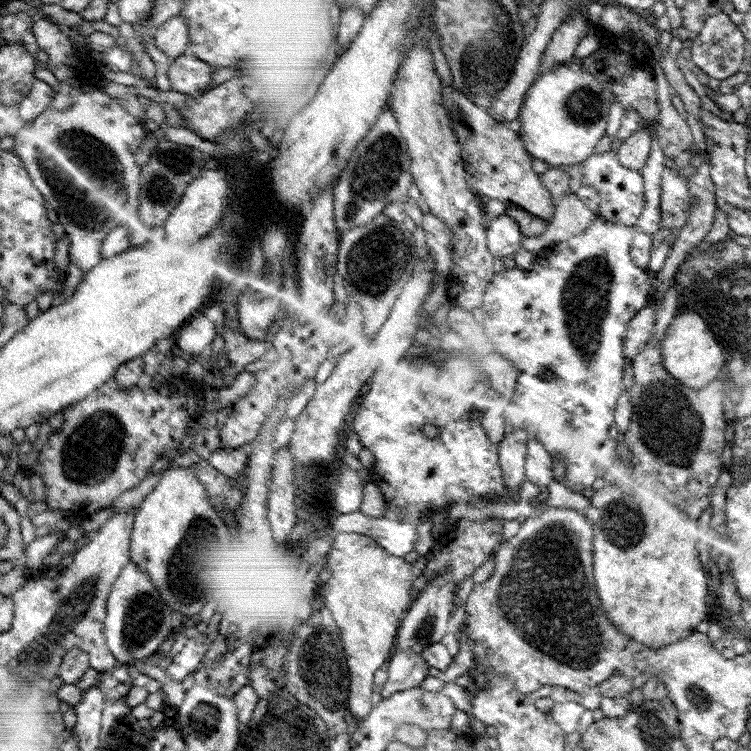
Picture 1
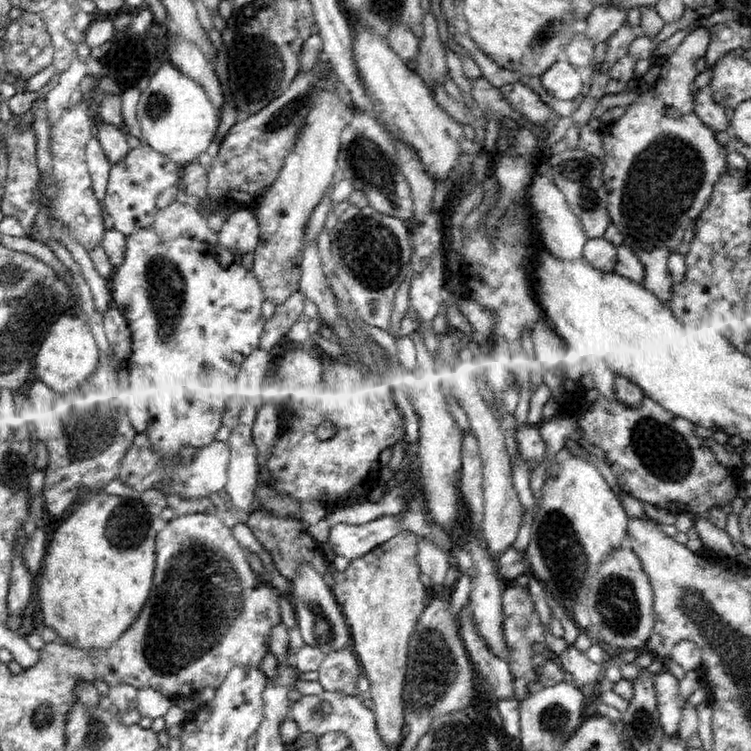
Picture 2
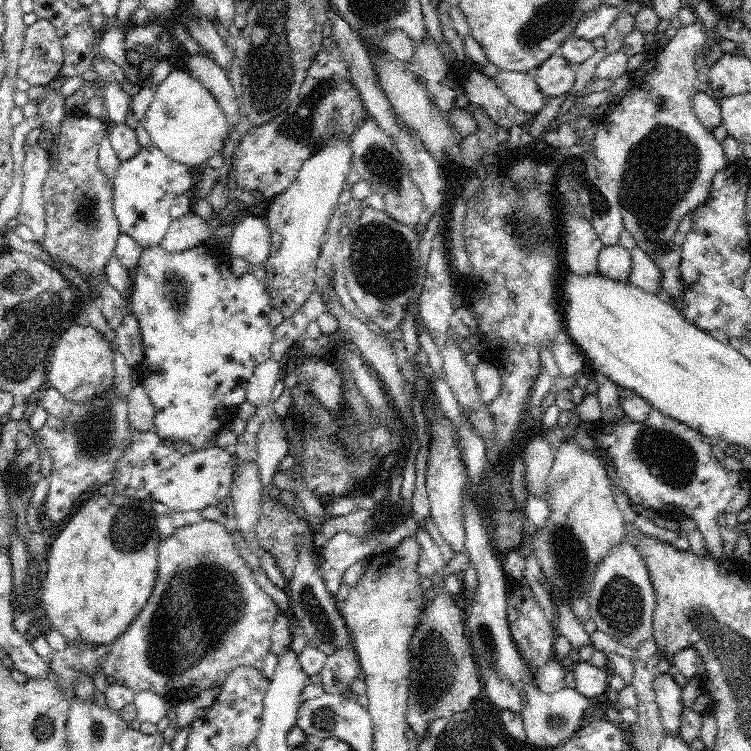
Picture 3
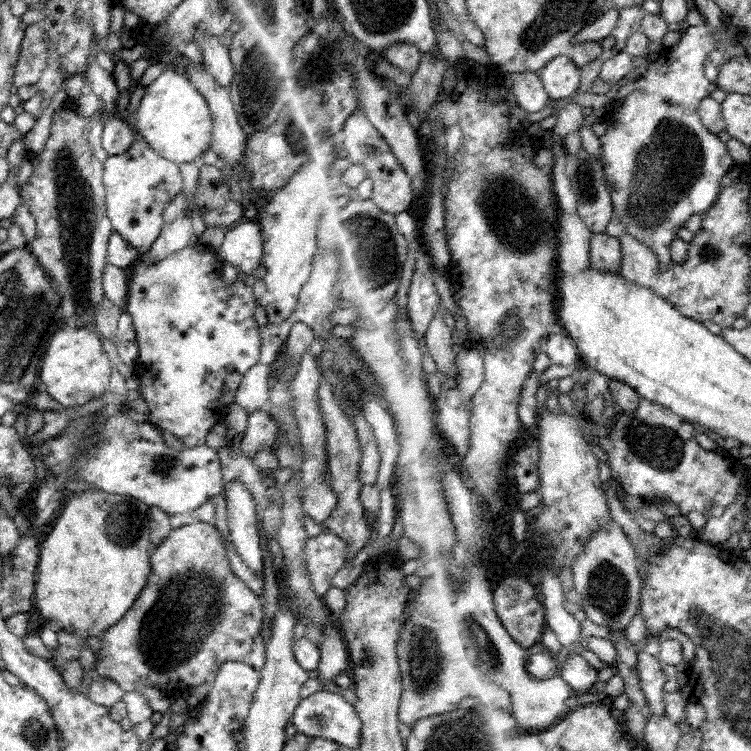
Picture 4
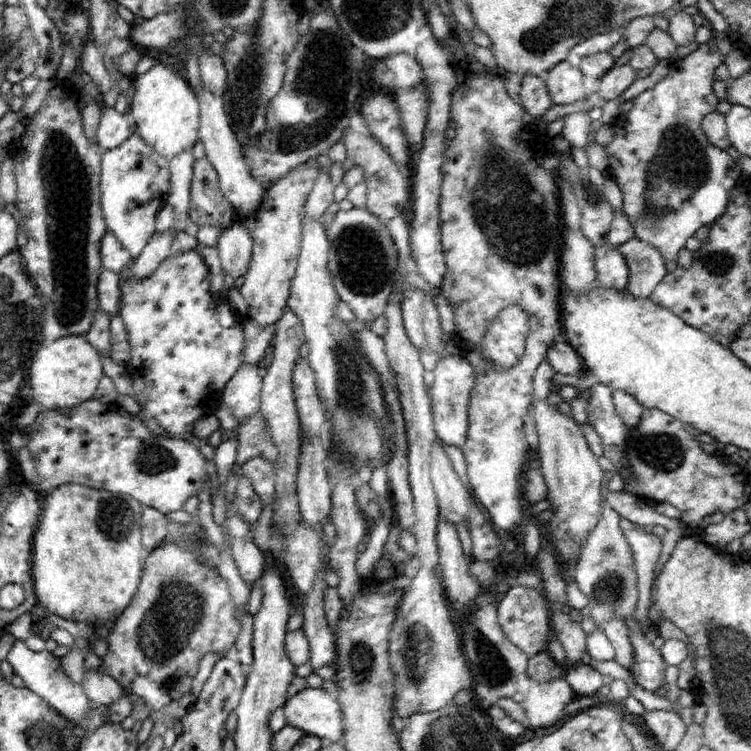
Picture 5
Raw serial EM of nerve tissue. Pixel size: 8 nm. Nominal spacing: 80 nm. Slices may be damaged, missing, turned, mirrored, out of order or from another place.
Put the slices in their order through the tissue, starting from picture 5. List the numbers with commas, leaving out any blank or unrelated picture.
5, 4, 3, 2, 1

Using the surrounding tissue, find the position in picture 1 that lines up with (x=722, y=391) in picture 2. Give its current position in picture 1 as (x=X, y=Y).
(x=33, y=378)

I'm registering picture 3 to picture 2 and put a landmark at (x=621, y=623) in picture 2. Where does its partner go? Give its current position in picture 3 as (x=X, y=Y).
(x=626, y=630)

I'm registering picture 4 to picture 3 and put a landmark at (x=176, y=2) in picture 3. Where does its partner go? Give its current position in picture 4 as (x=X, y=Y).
(x=169, y=2)

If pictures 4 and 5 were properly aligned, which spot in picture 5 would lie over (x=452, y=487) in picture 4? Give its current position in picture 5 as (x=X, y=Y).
(x=457, y=496)

